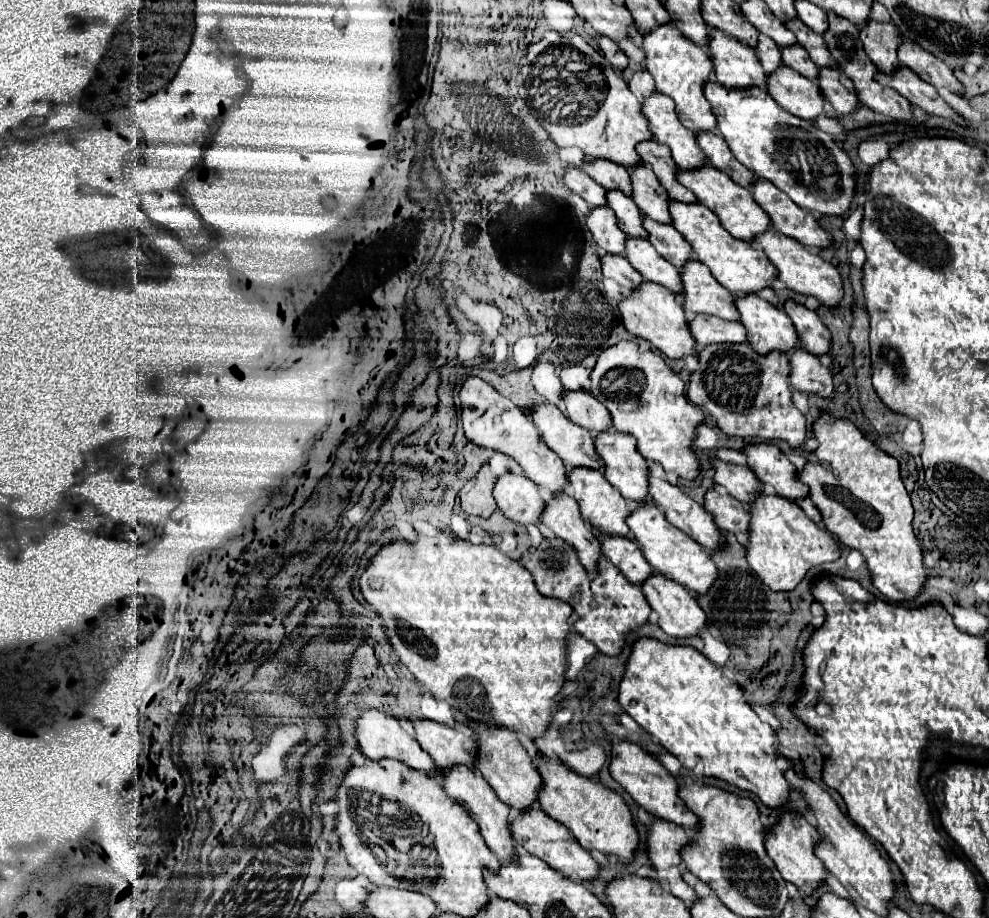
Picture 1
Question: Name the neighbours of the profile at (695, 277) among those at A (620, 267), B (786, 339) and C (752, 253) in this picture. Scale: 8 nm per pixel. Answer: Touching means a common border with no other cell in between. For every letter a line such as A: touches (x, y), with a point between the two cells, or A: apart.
A: apart
B: touches (737, 309)
C: touches (715, 277)

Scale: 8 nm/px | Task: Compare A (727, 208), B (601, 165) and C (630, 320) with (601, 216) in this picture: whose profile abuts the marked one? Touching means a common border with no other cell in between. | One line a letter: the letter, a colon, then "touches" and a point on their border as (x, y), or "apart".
A: apart
B: apart
C: apart

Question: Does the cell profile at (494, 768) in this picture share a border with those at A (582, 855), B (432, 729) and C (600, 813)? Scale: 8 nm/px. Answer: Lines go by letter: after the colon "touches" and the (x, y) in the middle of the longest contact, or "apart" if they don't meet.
A: touches (526, 810)
B: touches (475, 758)
C: touches (541, 787)

